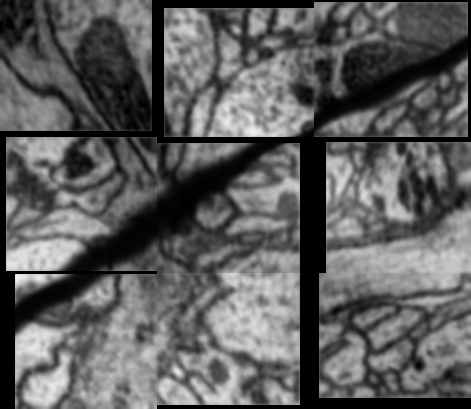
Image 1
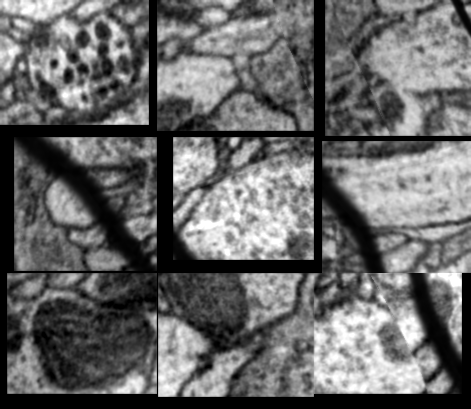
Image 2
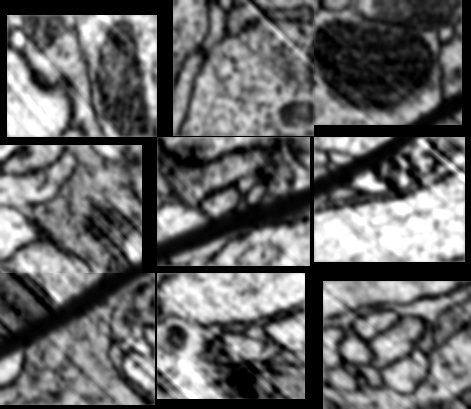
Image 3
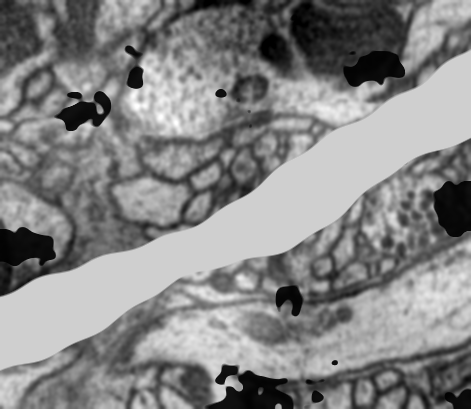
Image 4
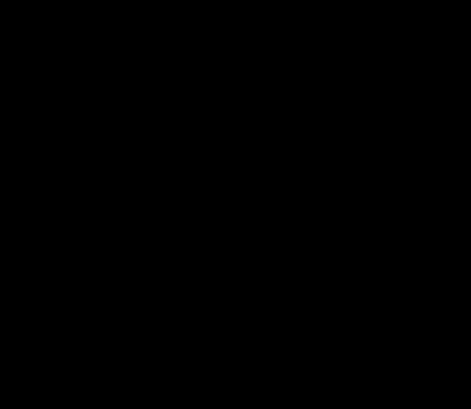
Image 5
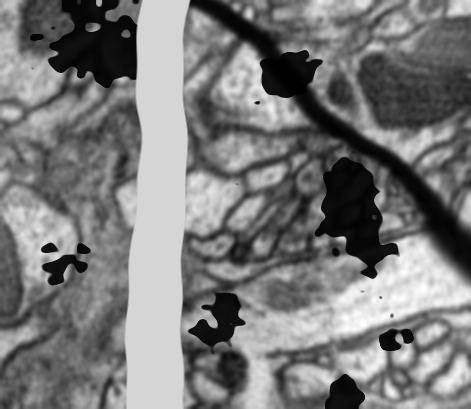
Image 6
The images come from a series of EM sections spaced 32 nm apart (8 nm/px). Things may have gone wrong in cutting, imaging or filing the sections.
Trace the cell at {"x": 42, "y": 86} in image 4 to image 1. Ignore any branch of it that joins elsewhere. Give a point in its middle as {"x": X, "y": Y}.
{"x": 91, "y": 165}

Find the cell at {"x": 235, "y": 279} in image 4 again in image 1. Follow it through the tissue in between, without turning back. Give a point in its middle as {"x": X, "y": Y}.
{"x": 214, "y": 210}

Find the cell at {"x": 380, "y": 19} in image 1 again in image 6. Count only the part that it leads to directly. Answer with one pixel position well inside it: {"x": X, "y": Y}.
{"x": 430, "y": 7}

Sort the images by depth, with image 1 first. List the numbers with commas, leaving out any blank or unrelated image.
1, 3, 2, 6, 4

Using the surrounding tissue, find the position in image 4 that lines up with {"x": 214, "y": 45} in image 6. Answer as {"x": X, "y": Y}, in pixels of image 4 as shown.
{"x": 119, "y": 59}

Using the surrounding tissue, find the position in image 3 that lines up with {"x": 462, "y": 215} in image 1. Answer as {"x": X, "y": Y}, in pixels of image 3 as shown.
{"x": 437, "y": 190}

